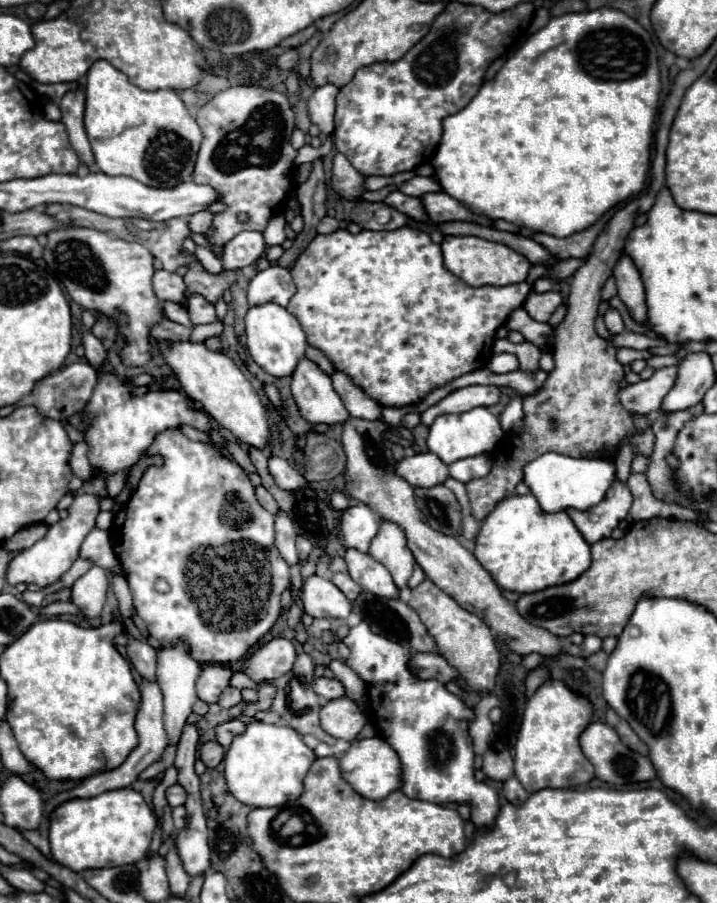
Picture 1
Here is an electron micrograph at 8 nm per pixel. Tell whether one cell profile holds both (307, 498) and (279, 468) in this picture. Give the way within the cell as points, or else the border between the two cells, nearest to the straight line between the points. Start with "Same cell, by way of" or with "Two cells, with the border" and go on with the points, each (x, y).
Two cells, with the border (269, 455), (268, 471), (278, 484), (278, 487), (288, 491), (297, 491), (299, 488), (309, 486)

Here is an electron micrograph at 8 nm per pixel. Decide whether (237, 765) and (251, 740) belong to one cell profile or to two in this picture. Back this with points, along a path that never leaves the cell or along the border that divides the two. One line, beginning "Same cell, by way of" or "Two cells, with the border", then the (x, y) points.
Same cell, by way of (248, 755)

